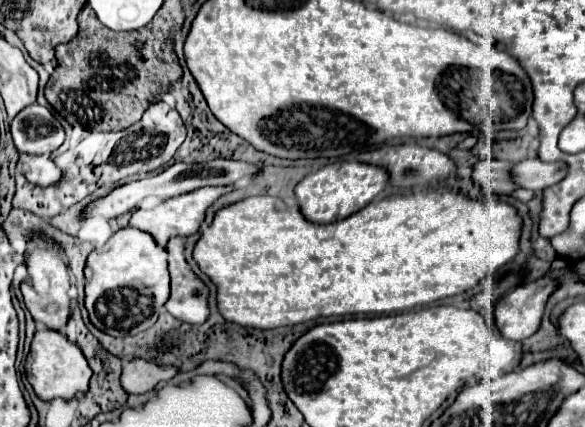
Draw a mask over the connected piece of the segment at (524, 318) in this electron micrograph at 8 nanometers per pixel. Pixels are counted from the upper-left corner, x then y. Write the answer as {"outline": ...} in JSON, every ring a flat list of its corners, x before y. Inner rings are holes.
{"outline":[[548,274,520,284,494,306,496,326,508,340,526,340,540,328,546,302,558,288,558,280]]}

